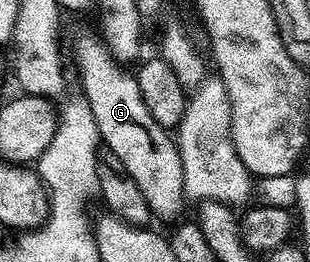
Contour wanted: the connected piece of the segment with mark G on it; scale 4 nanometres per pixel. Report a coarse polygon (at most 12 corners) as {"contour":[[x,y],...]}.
{"contour":[[95,35],[74,54],[101,143],[151,217],[188,203],[175,137]]}

